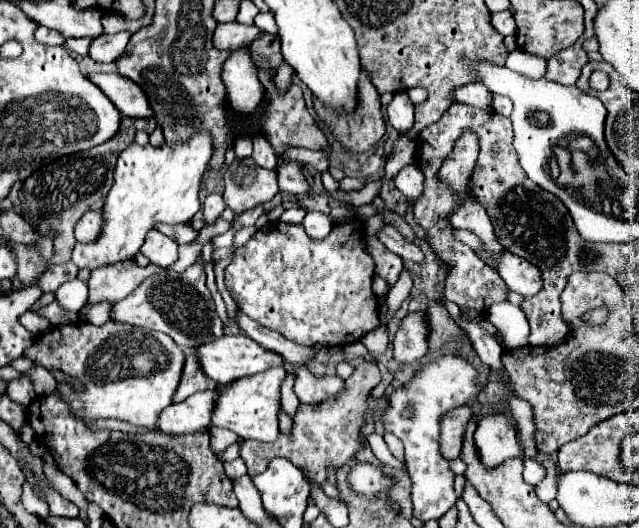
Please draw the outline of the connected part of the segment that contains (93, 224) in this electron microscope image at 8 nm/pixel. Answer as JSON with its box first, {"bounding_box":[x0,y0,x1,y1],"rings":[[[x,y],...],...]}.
{"bounding_box":[76,211,102,241],"rings":[[[92,211],[86,213],[78,225],[76,225],[76,239],[78,241],[92,241],[98,237],[100,229],[102,229],[102,211]]]}

